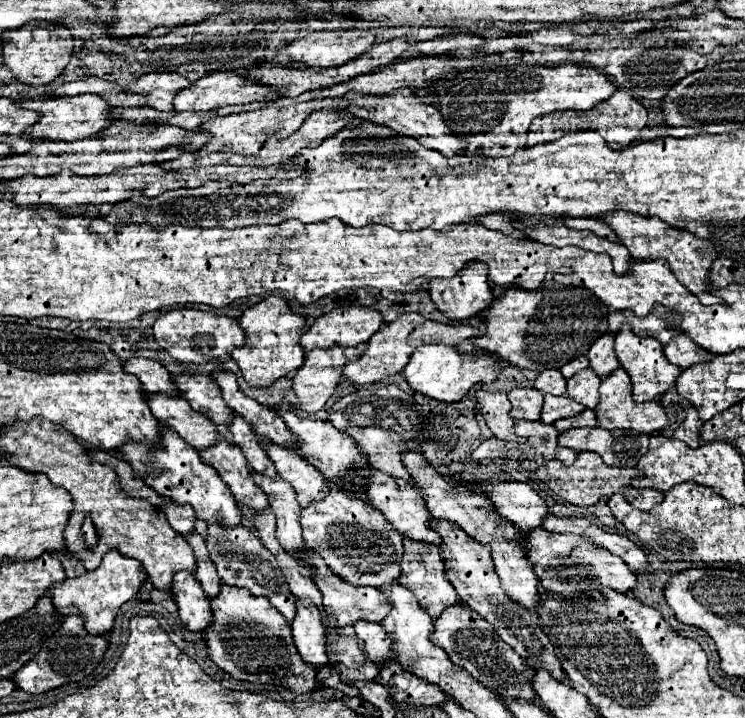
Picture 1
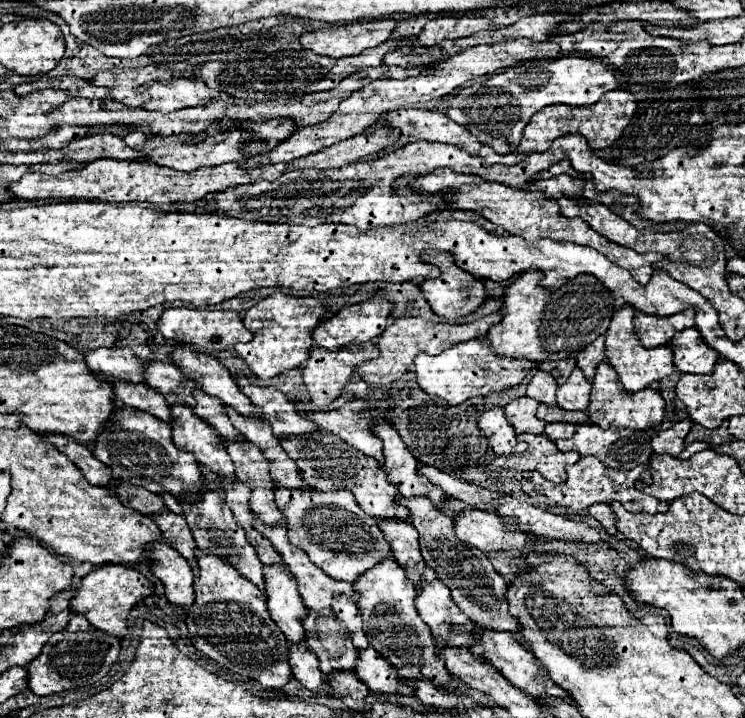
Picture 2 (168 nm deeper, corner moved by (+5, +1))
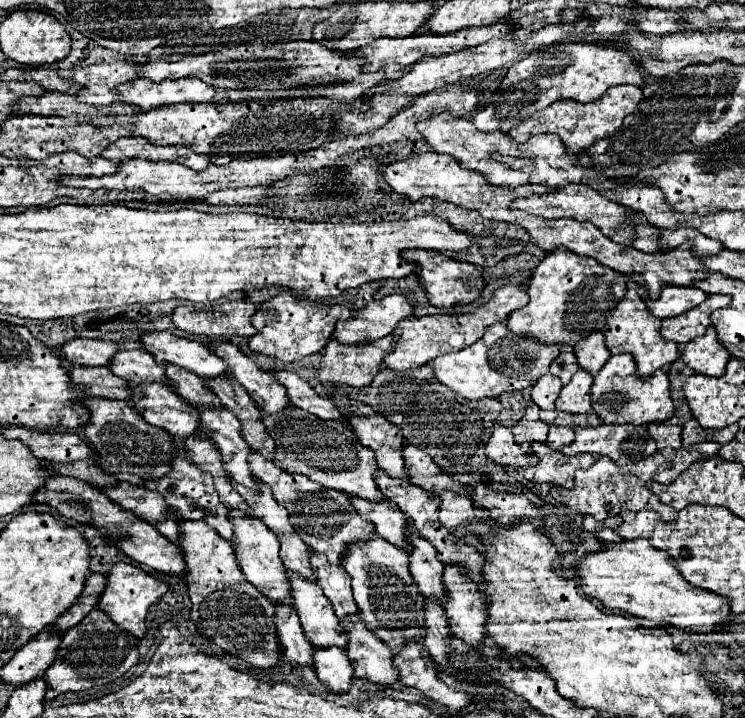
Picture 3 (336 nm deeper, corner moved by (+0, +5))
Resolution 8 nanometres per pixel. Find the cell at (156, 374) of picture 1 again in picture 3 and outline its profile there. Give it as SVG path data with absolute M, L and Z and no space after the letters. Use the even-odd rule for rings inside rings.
M75 338L75 340L65 342L61 350L73 366L107 366L111 364L119 348L113 342Z

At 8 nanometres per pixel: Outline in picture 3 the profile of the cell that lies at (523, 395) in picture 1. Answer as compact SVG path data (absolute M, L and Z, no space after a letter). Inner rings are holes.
M533 404L525 410L523 418L513 426L513 434L517 444L529 446L531 442L545 442L547 440L549 424L539 420L539 406Z

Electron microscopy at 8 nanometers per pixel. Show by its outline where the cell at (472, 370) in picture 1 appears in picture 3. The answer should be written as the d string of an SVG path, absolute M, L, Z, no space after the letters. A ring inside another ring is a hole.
M493 324L485 330L485 336L473 346L435 358L431 362L437 382L449 386L455 394L467 400L479 400L485 396L499 396L503 392L523 390L533 386L543 374L549 372L551 362L559 356L561 346L543 346L531 338L521 338L507 330L507 326Z

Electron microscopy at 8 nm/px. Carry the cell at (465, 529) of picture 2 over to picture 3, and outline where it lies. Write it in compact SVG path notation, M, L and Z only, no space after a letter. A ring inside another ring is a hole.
M443 492L441 494L441 508L439 508L439 522L447 528L457 528L461 524L487 520L489 510L473 506L471 498L455 494L455 492Z

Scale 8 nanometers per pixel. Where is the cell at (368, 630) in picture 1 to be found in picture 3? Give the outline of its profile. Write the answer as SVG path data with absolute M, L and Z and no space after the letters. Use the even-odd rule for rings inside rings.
M311 554L311 566L315 570L315 576L325 592L325 596L331 600L335 614L339 620L345 620L349 616L357 614L357 602L353 602L351 582L349 574L341 564L329 564L323 554Z

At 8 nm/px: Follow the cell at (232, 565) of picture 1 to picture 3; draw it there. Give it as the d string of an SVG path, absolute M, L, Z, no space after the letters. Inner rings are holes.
M179 456L173 460L173 470L169 474L165 474L159 480L145 480L145 486L149 490L153 490L153 488L159 490L165 496L165 500L169 502L169 506L173 506L183 520L199 520L201 518L205 524L209 524L213 530L217 530L217 534L221 538L225 538L227 542L231 542L231 546L233 546L233 526L231 526L233 522L229 518L229 508L219 500L219 496L215 492L213 478L209 472L199 470L197 464Z

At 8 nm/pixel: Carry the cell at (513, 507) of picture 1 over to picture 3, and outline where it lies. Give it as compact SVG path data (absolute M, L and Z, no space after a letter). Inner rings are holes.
M405 444L403 448L403 458L405 458L405 468L409 474L409 480L417 486L421 486L423 490L431 492L431 494L441 494L441 490L451 490L451 492L459 492L463 496L473 496L471 490L455 480L451 480L447 474L441 472L441 468L433 462L433 458L429 458L429 454L425 454L421 448L413 446L413 444Z

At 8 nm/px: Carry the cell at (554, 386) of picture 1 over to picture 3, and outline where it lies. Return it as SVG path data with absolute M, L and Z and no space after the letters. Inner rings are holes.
M545 374L533 384L531 398L539 408L555 410L555 400L559 396L559 390L561 390L561 380L553 374Z

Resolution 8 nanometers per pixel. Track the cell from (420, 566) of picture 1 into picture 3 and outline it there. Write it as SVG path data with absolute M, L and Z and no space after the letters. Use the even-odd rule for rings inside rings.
M351 496L351 502L365 520L375 524L375 530L381 538L385 538L393 546L403 548L405 552L411 554L413 548L409 546L409 540L405 538L405 534L409 530L409 522L407 522L405 514L401 514L401 510L397 510L397 506L387 506L387 502L367 502L357 496Z

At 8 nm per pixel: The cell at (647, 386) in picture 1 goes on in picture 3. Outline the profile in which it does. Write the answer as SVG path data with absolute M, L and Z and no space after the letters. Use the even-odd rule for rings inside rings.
M629 288L625 298L615 306L615 310L609 318L609 328L603 334L605 334L607 348L611 352L629 352L635 358L639 376L651 376L655 370L673 364L679 354L677 344L661 338L659 326L661 326L659 318L653 318L653 314L647 310L643 296L635 288Z

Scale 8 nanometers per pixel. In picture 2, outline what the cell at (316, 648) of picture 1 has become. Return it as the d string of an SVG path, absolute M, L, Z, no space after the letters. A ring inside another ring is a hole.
M284 564L262 566L264 574L264 594L268 602L270 618L284 632L288 642L302 644L306 642L302 630L302 616L306 614L304 602L300 602L300 594L296 590L296 580L292 572Z

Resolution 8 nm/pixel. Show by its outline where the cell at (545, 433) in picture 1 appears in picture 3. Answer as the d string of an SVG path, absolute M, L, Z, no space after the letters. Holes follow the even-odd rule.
M533 442L531 454L539 456L539 462L529 468L519 468L521 478L535 480L535 482L547 482L563 488L573 488L573 474L577 468L589 468L595 462L595 456L581 454L581 456L565 456L557 450L551 450L543 442Z

